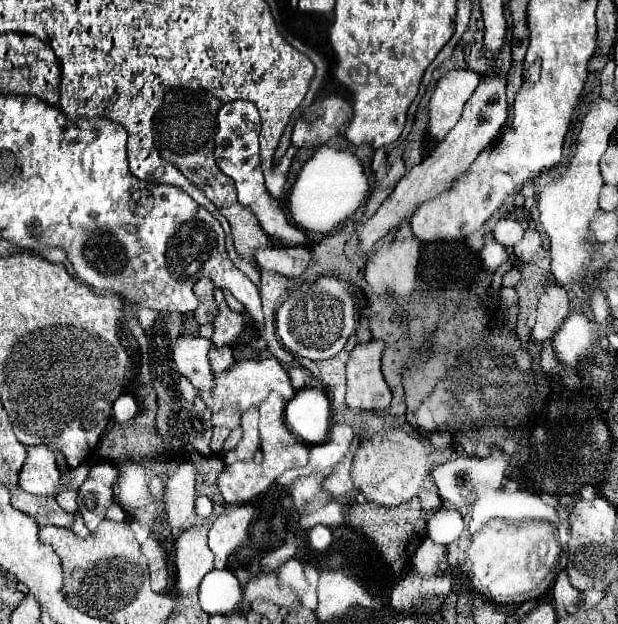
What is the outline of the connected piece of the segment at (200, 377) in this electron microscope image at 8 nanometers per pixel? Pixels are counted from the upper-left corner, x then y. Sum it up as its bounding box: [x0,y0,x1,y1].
[173,337,213,391]

